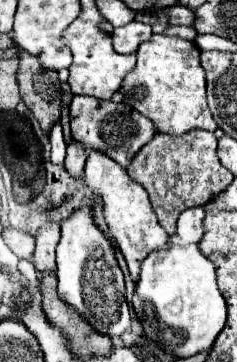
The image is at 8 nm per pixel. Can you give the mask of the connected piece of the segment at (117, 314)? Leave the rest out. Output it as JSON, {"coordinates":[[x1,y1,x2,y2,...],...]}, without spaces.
{"coordinates":[[81,206,69,220,61,224,61,240,57,246,57,280,59,298,75,308,97,332,105,332,113,342,119,342,127,332,127,300,123,272,117,260,103,256,105,236,93,224,91,206]]}

